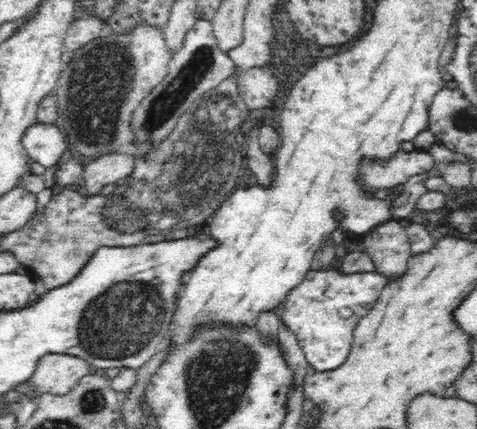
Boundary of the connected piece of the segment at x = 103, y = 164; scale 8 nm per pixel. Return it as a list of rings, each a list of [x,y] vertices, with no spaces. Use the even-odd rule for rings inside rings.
[[[117,152],[105,153],[83,167],[81,182],[86,195],[93,196],[99,194],[104,186],[129,176],[134,169],[134,156]]]

